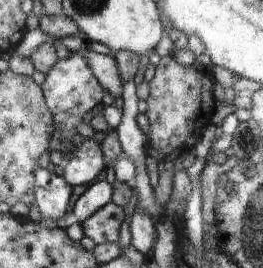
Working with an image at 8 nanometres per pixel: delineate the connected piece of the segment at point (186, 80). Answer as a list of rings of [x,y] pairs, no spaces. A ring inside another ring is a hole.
[[[173,56],[161,57],[153,79],[149,82],[146,114],[150,121],[147,149],[155,148],[163,158],[174,150],[184,151],[203,142],[207,126],[215,122],[215,110],[219,110],[219,98],[215,98],[215,74],[211,70],[199,70],[199,66],[182,66]]]

